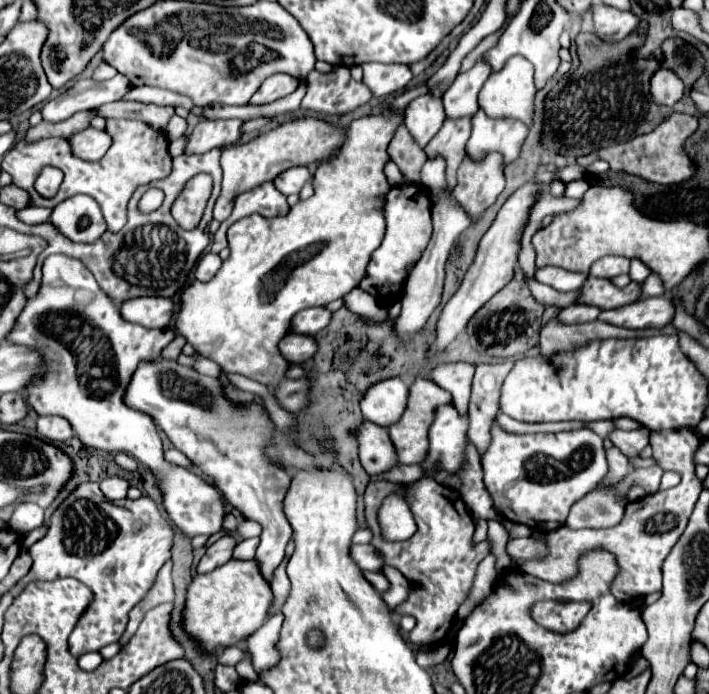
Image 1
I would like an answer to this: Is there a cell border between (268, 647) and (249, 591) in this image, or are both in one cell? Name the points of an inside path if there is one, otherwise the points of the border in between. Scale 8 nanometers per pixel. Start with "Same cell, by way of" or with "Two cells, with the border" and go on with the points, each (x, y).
Two cells, with the border (246, 643), (246, 641), (250, 638), (250, 635), (253, 635), (254, 631), (257, 631), (269, 619), (269, 616)

